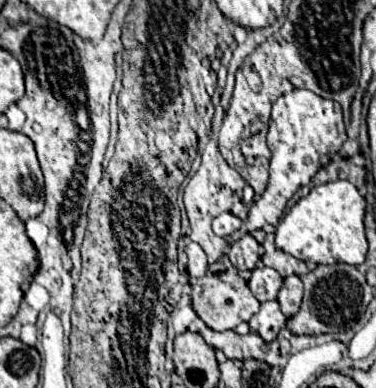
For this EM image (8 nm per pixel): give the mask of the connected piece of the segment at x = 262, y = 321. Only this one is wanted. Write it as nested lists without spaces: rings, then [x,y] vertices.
[[[277,301],[261,303],[261,309],[251,317],[249,327],[257,335],[261,335],[267,343],[271,343],[277,337],[277,333],[285,327],[285,315],[281,313],[279,303]]]

